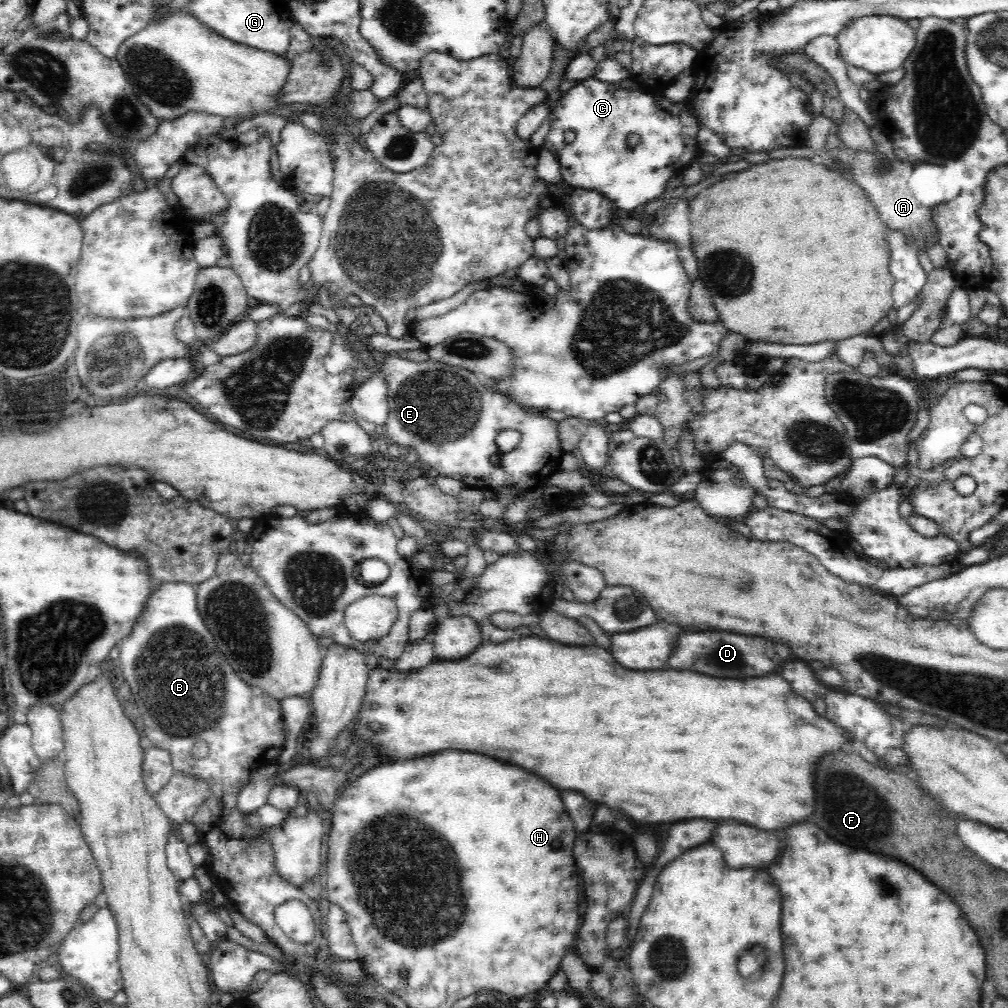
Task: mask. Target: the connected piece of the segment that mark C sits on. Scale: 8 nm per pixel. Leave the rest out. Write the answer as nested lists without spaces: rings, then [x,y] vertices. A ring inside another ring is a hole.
[[[591,77],[564,86],[561,95],[550,107],[553,109],[552,118],[549,119],[552,128],[542,147],[551,153],[560,153],[562,180],[573,187],[604,193],[624,212],[634,212],[638,206],[660,198],[666,191],[670,178],[682,172],[690,159],[696,158],[699,153],[696,141],[697,120],[689,115],[688,103],[671,101],[655,91],[620,89],[612,83]],[[568,131],[575,134],[575,140],[571,144],[564,141],[564,132]],[[628,134],[638,134],[641,139],[641,144],[634,151],[628,151],[626,147]]]

